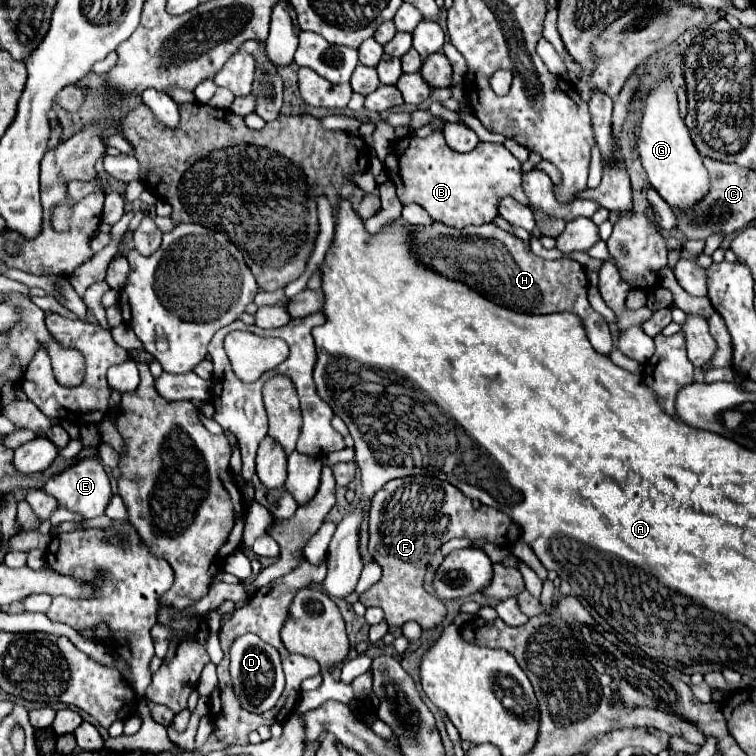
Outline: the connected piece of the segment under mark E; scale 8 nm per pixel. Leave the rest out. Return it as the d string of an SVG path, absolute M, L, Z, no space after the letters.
M89 457L85 461L79 461L77 465L61 471L59 475L51 477L45 487L43 487L45 493L49 493L51 497L55 497L59 501L59 505L63 505L65 509L73 511L73 513L79 513L83 515L85 519L93 519L93 517L101 517L105 515L105 509L113 497L113 491L111 491L111 483L109 483L109 477L101 465L101 461L95 457Z

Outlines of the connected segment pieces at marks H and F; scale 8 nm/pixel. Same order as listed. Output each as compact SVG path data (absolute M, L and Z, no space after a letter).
M585 217L575 219L565 227L557 237L557 249L565 255L555 261L541 259L525 249L525 243L493 223L469 225L469 227L449 227L441 221L431 221L429 225L405 225L411 239L411 253L429 269L435 269L439 275L461 281L473 291L483 293L485 299L523 313L561 313L571 311L581 317L587 337L593 349L601 355L611 353L611 333L605 319L593 311L587 301L587 275L581 263L573 261L569 255L575 251L589 251L599 237L599 227Z
M415 475L385 483L385 487L375 493L369 509L369 551L383 567L383 575L373 587L359 595L359 601L365 607L381 607L391 627L401 627L407 621L417 621L423 629L439 625L447 611L439 597L423 589L423 575L437 547L453 537L485 539L511 549L521 537L521 527L495 507L483 505L473 509L469 497L437 477Z

